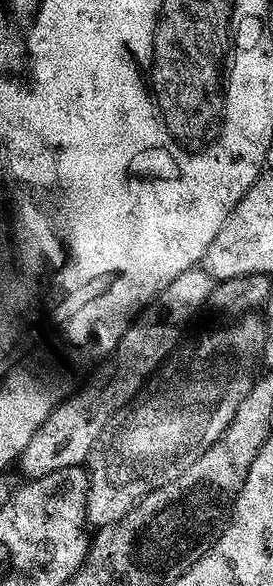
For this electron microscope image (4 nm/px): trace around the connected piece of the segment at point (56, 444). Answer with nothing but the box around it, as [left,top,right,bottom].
[20,266,215,480]

